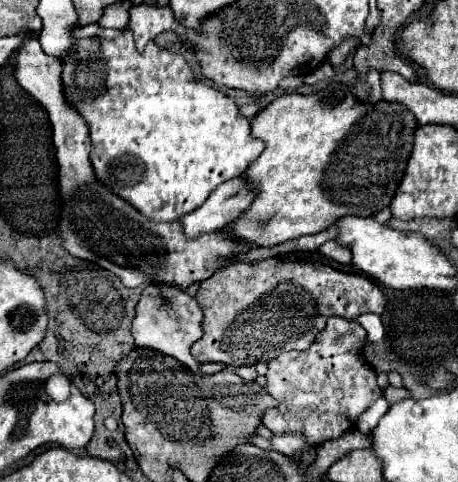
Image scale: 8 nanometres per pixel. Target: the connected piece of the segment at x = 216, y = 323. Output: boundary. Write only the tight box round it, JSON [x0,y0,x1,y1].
[191,260,387,366]

